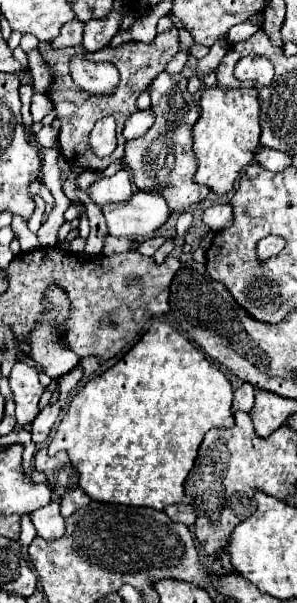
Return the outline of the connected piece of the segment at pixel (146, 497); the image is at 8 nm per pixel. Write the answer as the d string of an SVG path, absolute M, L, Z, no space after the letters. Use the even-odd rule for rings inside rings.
M153 322L141 340L113 368L91 378L71 398L49 444L49 454L57 454L59 450L69 454L79 472L79 487L91 500L163 510L183 500L183 482L195 462L203 436L213 426L231 428L235 424L231 400L231 382L219 366L207 360L197 346L167 322Z

